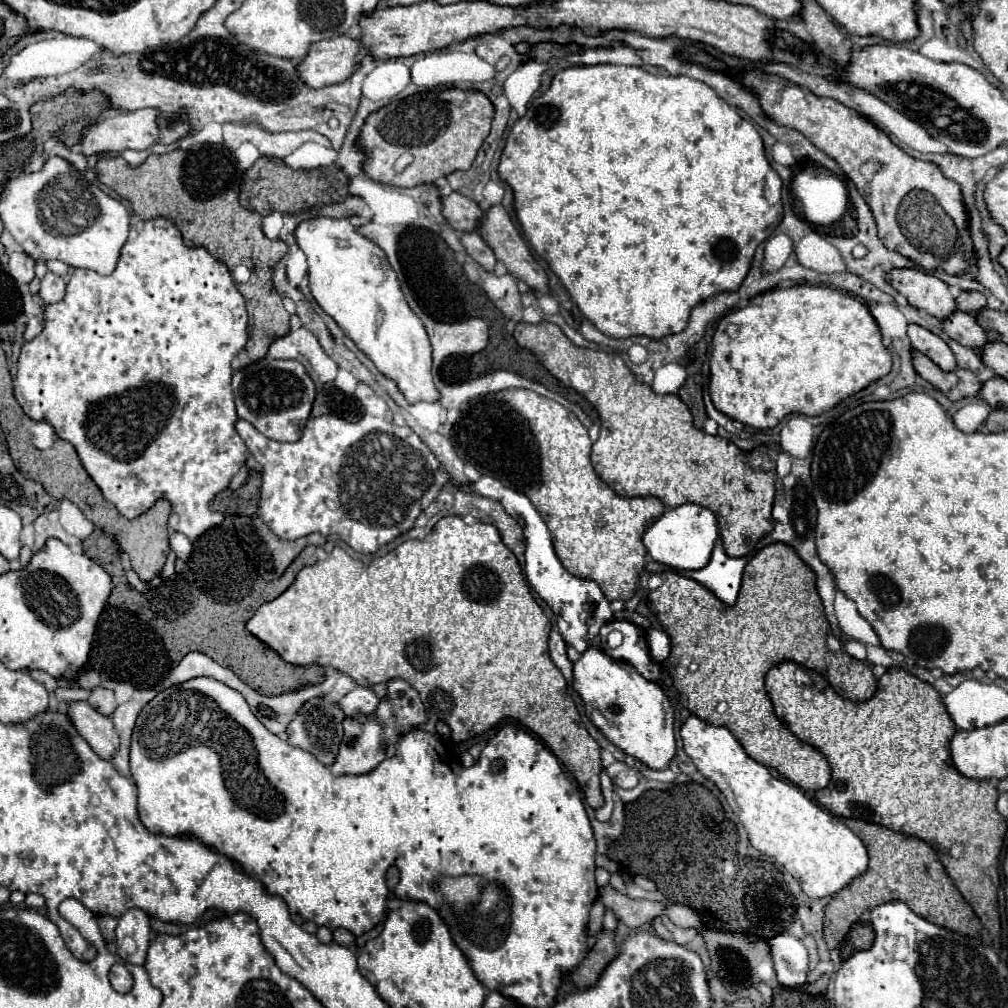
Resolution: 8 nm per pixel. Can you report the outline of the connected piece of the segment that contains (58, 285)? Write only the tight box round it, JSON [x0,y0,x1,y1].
[39,272,65,304]

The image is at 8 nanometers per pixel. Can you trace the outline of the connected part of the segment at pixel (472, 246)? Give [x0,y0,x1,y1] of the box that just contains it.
[461,232,497,272]

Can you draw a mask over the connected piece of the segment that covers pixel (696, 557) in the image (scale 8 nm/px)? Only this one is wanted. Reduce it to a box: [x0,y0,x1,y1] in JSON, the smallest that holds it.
[643,504,717,570]

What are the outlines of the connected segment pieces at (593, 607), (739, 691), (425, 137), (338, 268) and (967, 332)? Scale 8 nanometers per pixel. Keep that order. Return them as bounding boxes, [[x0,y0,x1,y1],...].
[[463,476,613,654],[647,544,877,790],[361,88,493,188],[295,216,441,404],[941,310,991,350]]

